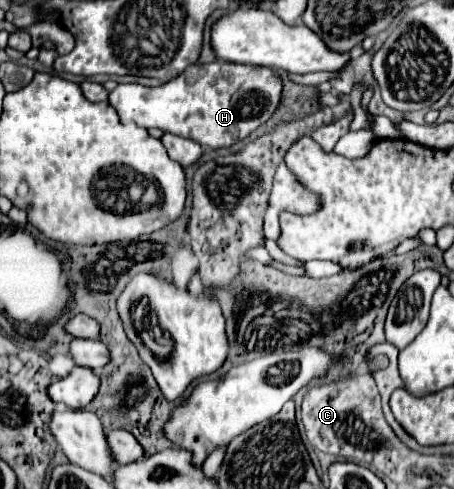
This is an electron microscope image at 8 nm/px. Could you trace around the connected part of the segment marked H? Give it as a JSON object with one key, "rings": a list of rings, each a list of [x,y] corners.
{"rings":[[[212,62],[212,64],[192,64],[186,68],[178,78],[156,86],[146,88],[140,84],[118,84],[110,94],[108,102],[114,106],[122,122],[134,122],[142,128],[160,128],[162,132],[178,134],[190,138],[208,148],[228,148],[238,140],[246,138],[252,130],[262,126],[278,108],[282,92],[282,80],[264,66],[250,66],[250,64],[230,64],[230,62]]]}

